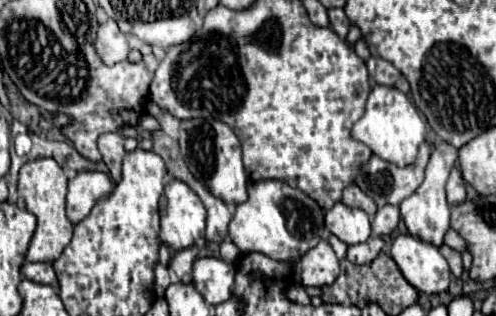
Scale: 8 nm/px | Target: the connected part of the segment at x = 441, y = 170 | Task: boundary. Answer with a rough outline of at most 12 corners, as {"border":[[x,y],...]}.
{"border":[[437,143],[401,201],[407,231],[435,247],[449,231],[445,183],[457,149]]}

